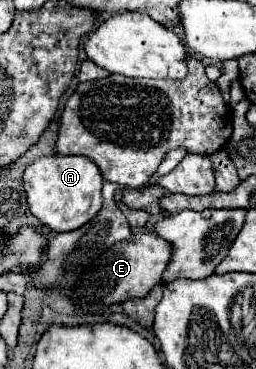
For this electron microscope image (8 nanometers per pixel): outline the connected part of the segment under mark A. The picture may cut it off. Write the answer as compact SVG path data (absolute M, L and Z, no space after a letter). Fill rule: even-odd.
M42 156L24 170L24 190L30 212L54 232L70 232L92 220L102 206L102 174L86 156Z

